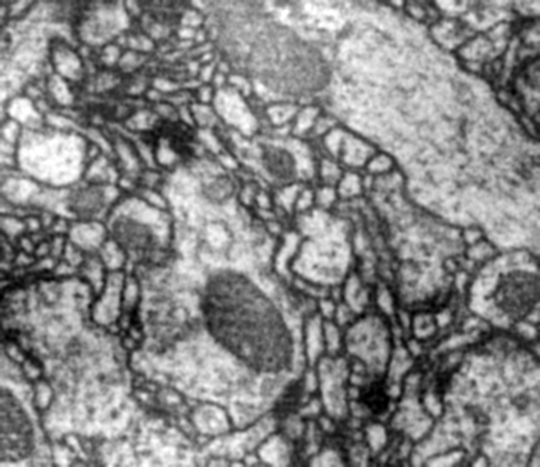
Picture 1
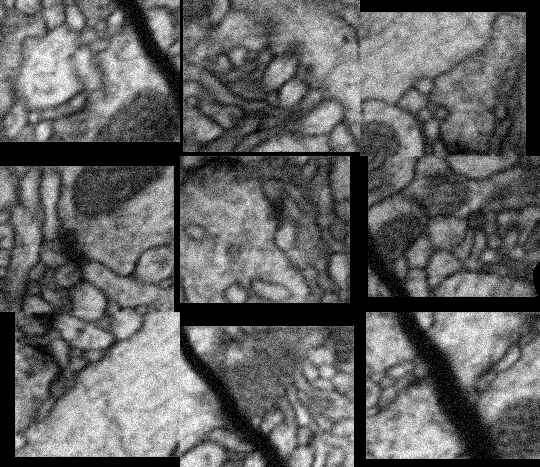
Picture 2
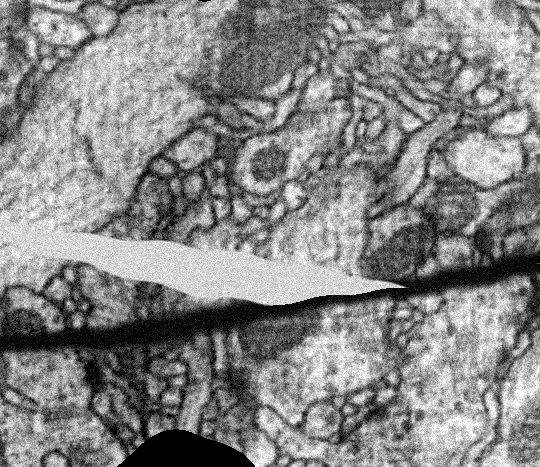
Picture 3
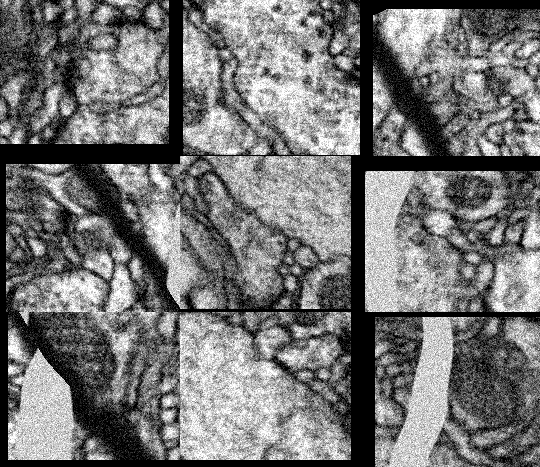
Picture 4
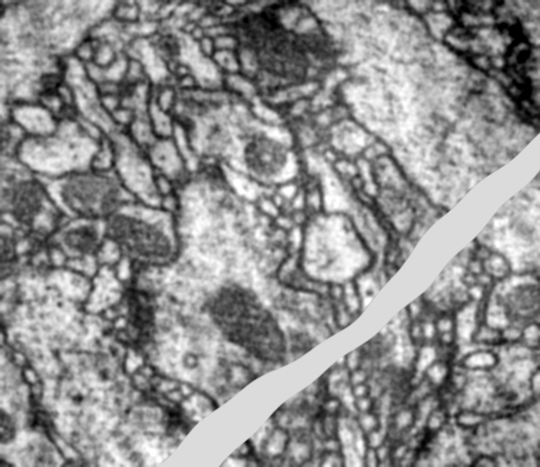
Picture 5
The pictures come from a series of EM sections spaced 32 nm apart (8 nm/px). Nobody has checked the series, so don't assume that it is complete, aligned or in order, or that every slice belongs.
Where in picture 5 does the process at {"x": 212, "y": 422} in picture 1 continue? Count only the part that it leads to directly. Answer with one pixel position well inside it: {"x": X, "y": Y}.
{"x": 197, "y": 408}

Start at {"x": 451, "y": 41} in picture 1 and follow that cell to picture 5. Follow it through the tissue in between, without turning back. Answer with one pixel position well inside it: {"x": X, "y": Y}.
{"x": 439, "y": 24}

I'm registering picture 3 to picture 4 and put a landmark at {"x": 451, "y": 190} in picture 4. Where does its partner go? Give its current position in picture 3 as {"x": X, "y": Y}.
{"x": 285, "y": 161}

